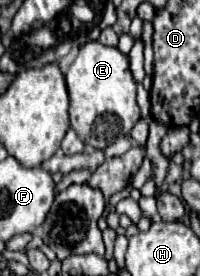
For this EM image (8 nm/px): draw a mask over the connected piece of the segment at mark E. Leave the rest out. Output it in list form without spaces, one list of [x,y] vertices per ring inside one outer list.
[[[100,42],[84,44],[66,72],[66,84],[70,94],[70,122],[84,144],[104,150],[116,142],[118,136],[130,134],[140,110],[136,104],[136,84],[130,74],[128,56],[118,48]]]

